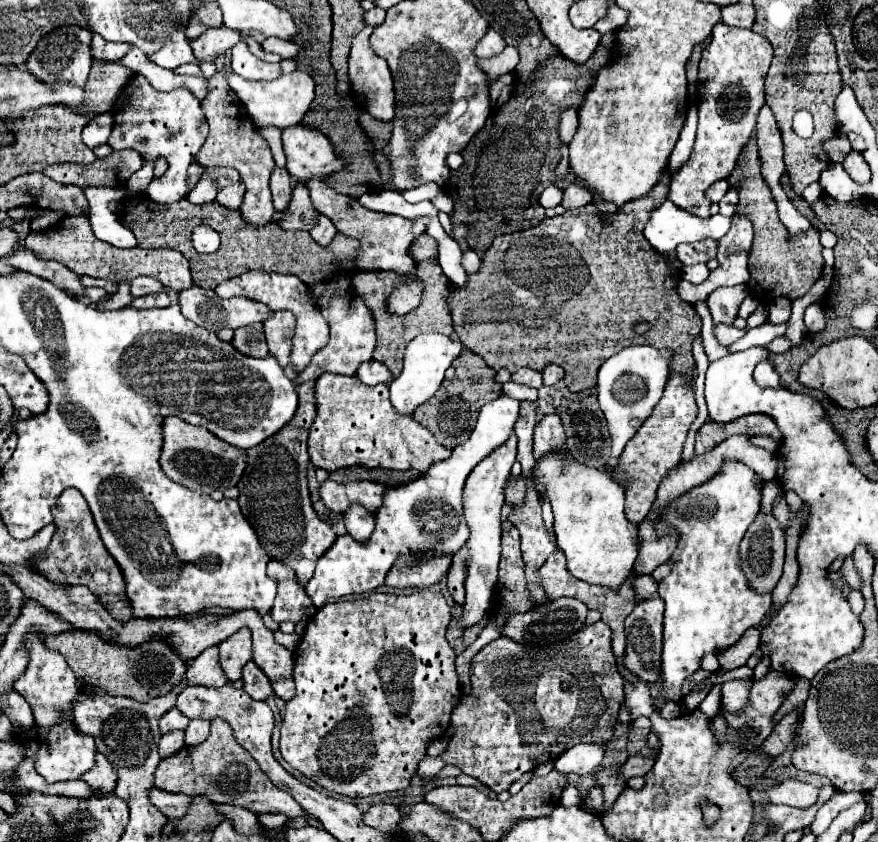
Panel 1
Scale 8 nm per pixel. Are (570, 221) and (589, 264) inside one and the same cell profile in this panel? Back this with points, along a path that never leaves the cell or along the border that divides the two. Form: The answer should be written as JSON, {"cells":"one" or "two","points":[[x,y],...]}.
{"cells":"one","points":[[578,236]]}

